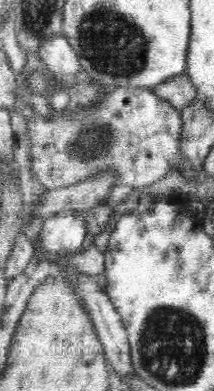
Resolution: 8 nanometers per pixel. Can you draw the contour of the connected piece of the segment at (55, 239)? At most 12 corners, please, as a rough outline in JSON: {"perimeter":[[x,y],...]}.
{"perimeter":[[78,209],[43,222],[48,254],[77,252],[87,240]]}

